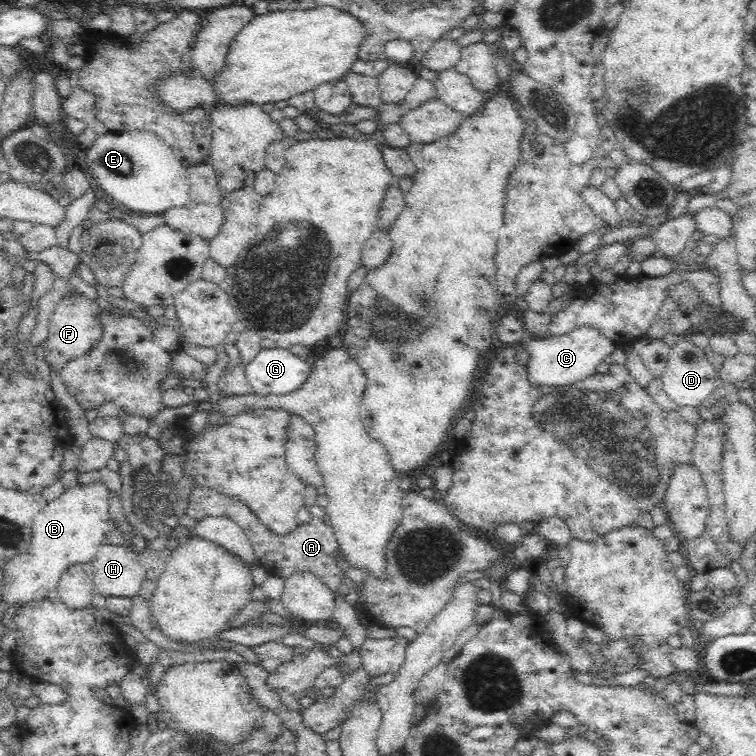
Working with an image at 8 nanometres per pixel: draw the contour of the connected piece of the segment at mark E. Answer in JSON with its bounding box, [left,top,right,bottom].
[81,130,190,215]

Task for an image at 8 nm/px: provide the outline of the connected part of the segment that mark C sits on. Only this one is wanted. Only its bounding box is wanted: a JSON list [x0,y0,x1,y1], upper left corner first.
[521,326,617,387]

